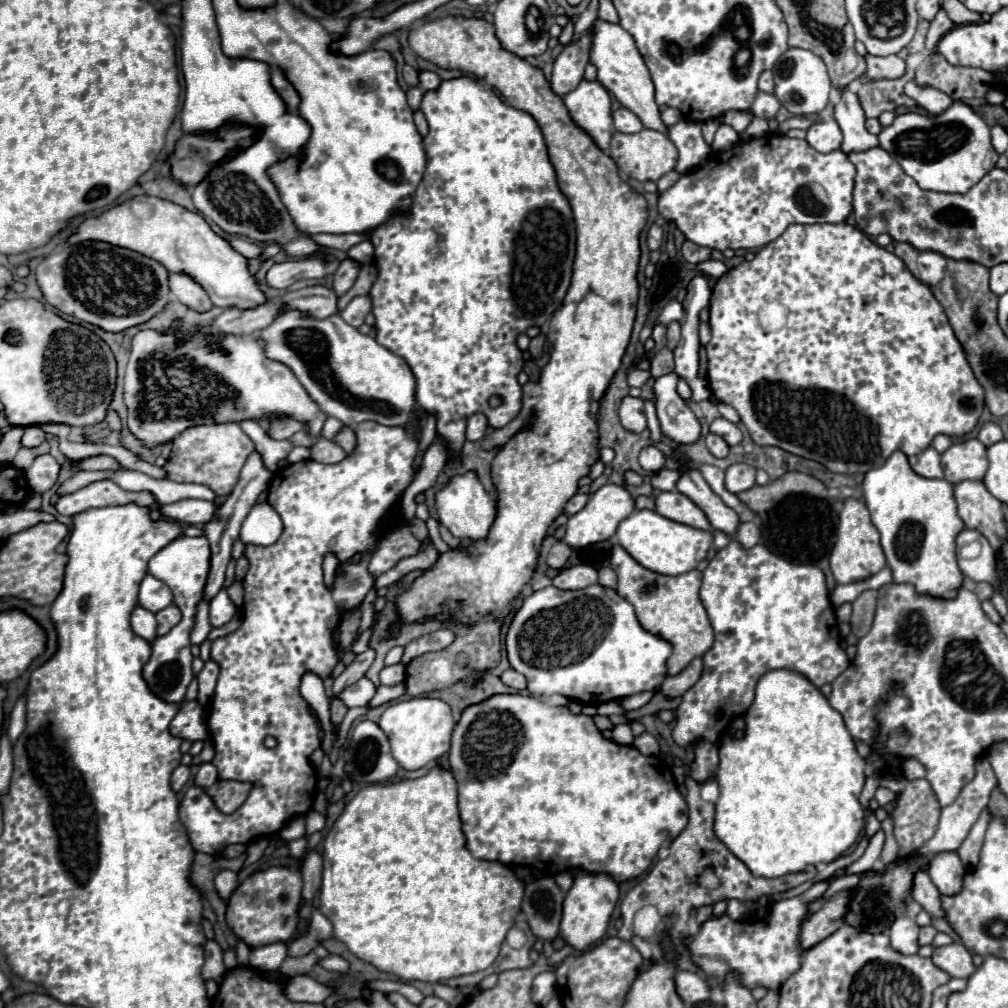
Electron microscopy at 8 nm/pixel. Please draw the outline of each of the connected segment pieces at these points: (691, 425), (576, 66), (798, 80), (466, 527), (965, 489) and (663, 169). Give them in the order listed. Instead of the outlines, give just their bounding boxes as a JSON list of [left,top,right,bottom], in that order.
[[654,375,700,443],[550,33,588,97],[772,49,832,115],[436,471,496,541],[954,481,1004,549],[610,129,678,181]]

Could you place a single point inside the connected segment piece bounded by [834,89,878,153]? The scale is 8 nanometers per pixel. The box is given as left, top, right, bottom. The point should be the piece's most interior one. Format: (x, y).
(850, 117)

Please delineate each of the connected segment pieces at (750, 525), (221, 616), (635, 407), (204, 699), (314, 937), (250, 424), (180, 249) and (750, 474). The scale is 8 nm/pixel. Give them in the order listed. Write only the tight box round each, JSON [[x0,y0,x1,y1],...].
[[736,521,760,547],[210,587,238,627],[620,397,646,433],[198,659,218,707],[288,911,332,957],[240,421,292,471],[72,197,264,307],[726,463,756,493]]

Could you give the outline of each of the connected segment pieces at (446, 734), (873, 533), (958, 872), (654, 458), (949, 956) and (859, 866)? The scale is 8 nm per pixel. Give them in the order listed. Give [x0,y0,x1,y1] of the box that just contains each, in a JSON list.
[[380,697,454,771],[830,499,886,585],[928,851,964,893],[640,445,666,473],[932,943,976,979],[846,831,884,875]]

